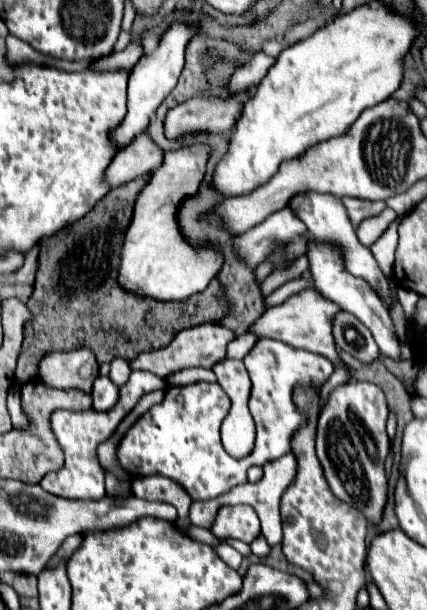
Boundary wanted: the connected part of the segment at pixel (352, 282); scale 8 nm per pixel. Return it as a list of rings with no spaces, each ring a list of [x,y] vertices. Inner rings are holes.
[[[311,238],[307,242],[307,254],[305,256],[309,258],[309,274],[315,282],[315,290],[321,292],[323,298],[339,304],[343,310],[357,316],[371,330],[379,350],[385,356],[399,360],[399,340],[397,340],[397,334],[395,334],[395,328],[393,328],[393,322],[391,322],[387,308],[383,306],[383,302],[379,300],[379,296],[375,294],[371,284],[365,284],[365,278],[357,278],[357,276],[347,272],[343,250],[333,242],[319,242],[319,240]]]

